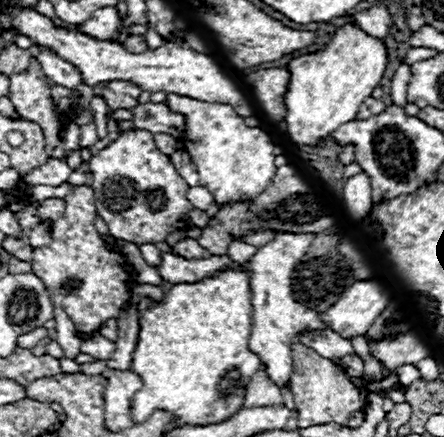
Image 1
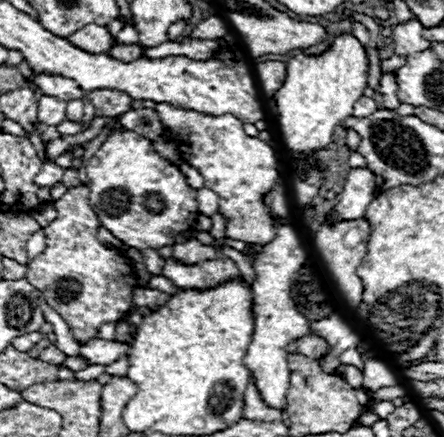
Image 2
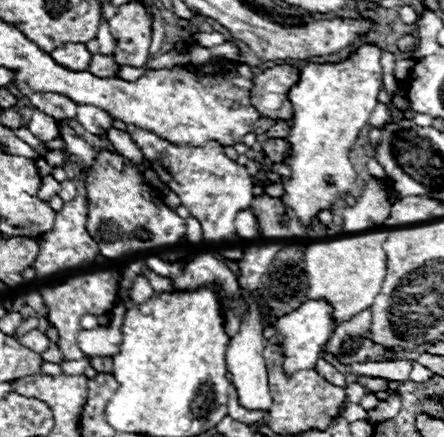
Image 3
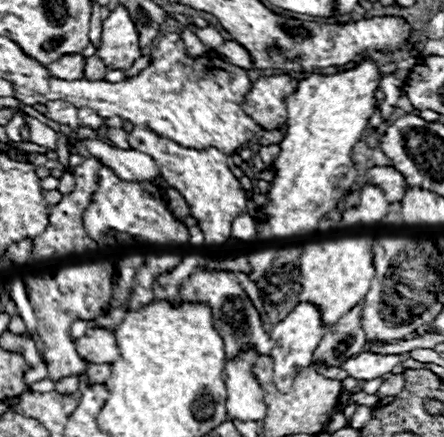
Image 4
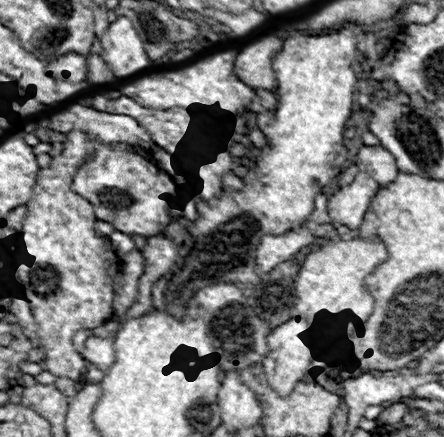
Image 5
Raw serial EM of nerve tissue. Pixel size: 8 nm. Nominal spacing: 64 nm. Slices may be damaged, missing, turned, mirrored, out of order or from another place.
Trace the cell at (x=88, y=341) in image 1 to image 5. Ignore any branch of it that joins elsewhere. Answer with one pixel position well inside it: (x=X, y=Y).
(x=99, y=353)

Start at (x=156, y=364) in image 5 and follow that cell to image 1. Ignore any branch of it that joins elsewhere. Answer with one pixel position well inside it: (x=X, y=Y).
(x=191, y=349)

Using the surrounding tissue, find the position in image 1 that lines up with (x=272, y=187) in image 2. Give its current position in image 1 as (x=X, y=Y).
(x=267, y=184)

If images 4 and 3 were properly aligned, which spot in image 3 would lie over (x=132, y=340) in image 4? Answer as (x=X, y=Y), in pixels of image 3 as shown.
(x=132, y=339)

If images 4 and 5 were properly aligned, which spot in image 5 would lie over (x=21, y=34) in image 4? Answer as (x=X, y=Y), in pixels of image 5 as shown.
(x=25, y=25)

